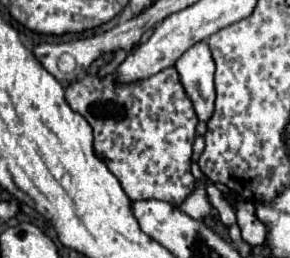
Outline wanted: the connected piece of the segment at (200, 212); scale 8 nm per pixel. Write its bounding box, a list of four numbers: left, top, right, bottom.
[180,181,210,219]

